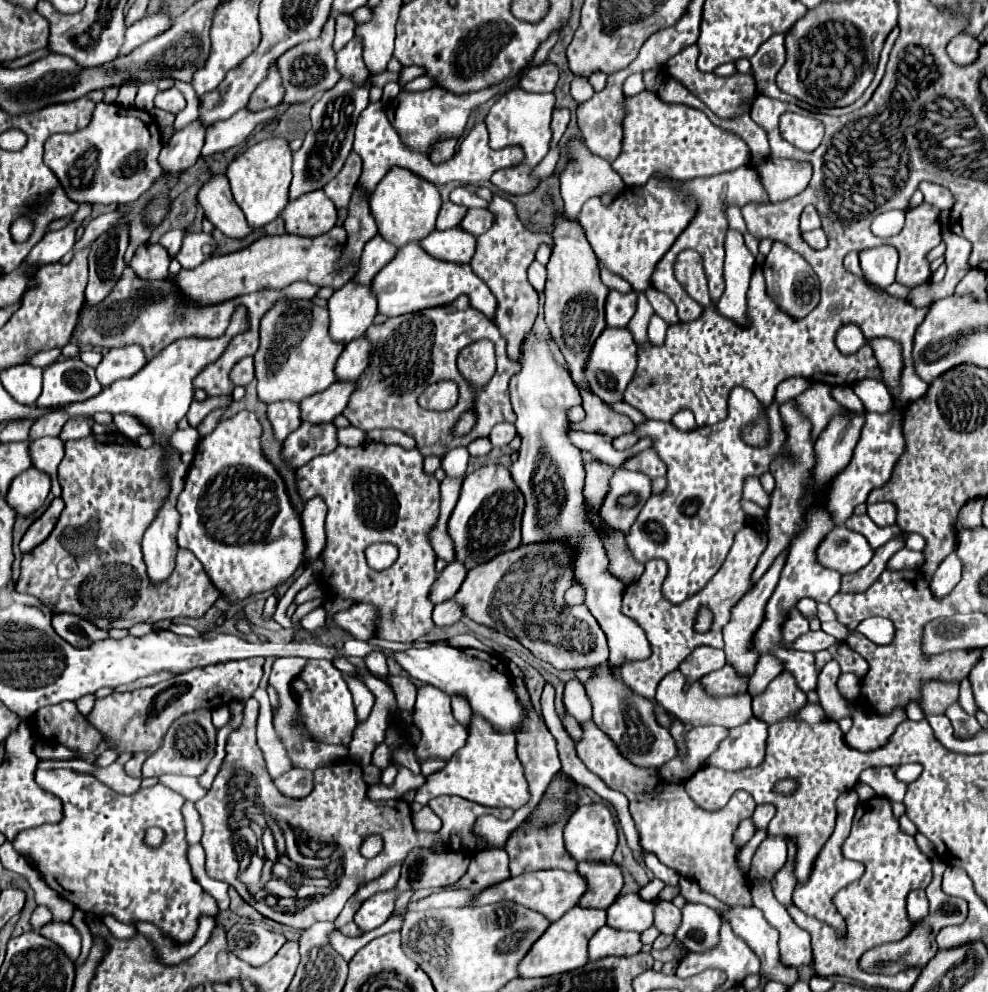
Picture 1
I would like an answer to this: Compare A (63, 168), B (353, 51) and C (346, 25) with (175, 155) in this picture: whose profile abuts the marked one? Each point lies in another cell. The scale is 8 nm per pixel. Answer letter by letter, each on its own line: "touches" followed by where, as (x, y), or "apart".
A: touches (159, 162)
B: apart
C: apart

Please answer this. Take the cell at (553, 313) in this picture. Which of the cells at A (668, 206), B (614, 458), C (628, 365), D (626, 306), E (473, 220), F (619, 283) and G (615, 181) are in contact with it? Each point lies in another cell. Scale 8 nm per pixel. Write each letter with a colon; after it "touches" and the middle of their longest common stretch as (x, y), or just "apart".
A: touches (589, 241)
B: touches (577, 430)
C: touches (587, 380)
D: touches (604, 309)
E: apart
F: touches (601, 278)
G: touches (569, 217)

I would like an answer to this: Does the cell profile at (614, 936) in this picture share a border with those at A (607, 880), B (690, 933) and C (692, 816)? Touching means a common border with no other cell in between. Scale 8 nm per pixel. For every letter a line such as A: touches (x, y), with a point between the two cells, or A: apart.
A: apart
B: apart
C: apart

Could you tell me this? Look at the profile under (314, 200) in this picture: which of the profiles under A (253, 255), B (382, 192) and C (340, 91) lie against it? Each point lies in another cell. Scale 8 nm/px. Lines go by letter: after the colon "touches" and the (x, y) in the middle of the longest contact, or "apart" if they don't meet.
A: touches (310, 236)
B: apart
C: touches (305, 194)

